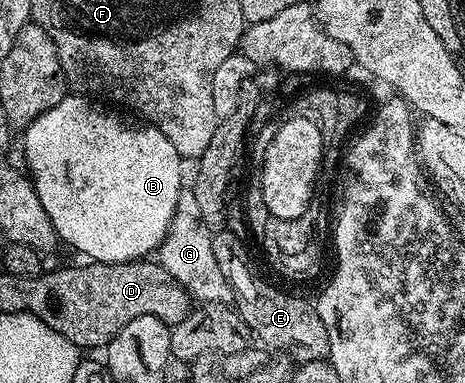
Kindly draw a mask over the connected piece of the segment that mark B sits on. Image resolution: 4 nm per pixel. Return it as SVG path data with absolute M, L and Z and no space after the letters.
M39 118L25 127L26 162L30 165L29 177L36 188L36 196L40 196L40 204L44 204L44 212L48 212L48 220L52 220L52 228L58 233L63 243L67 242L74 250L87 254L87 259L94 262L126 262L145 259L153 255L166 239L168 228L172 224L172 216L176 212L178 198L184 192L182 186L182 166L184 159L172 148L172 140L164 136L155 126L139 124L134 130L118 130L118 122L42 122Z

